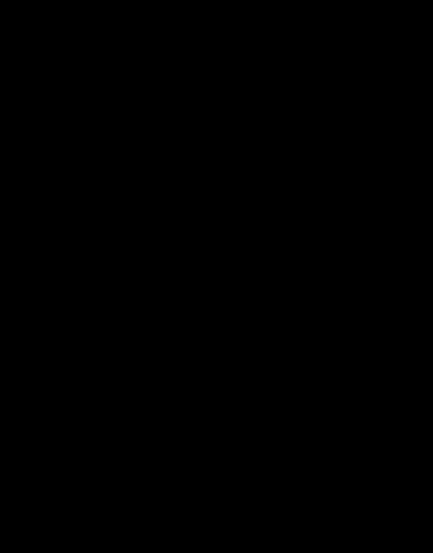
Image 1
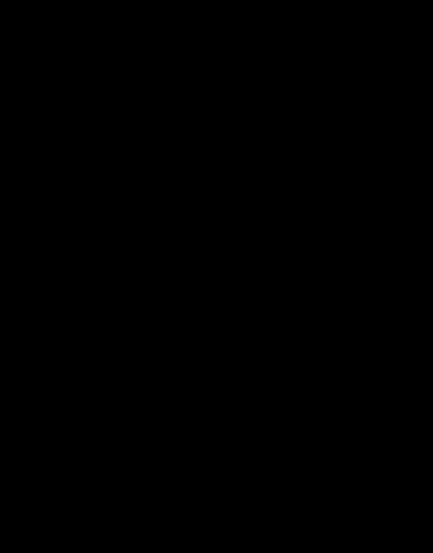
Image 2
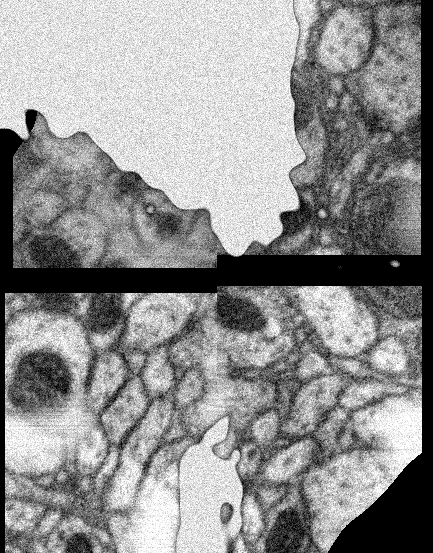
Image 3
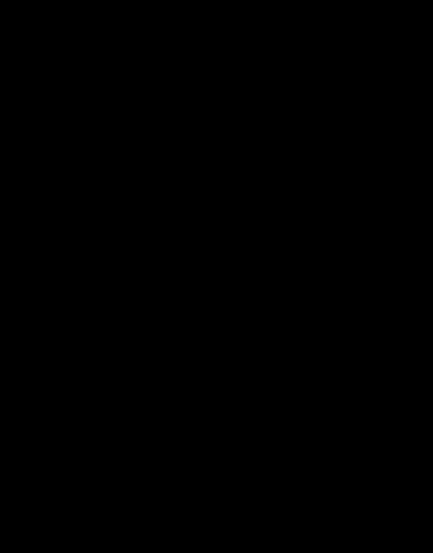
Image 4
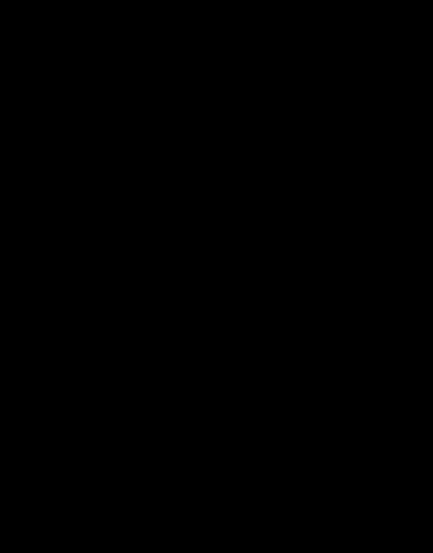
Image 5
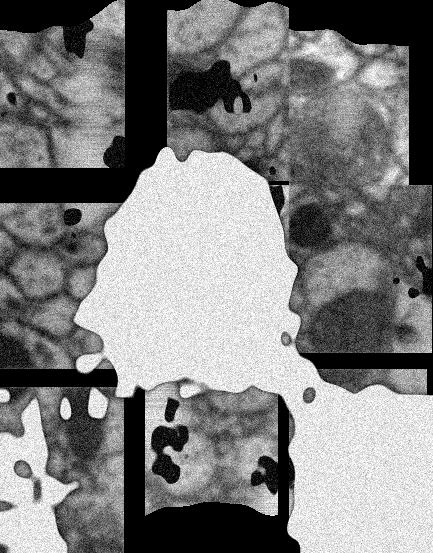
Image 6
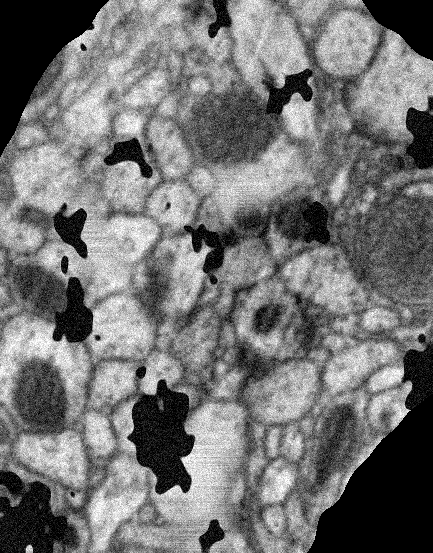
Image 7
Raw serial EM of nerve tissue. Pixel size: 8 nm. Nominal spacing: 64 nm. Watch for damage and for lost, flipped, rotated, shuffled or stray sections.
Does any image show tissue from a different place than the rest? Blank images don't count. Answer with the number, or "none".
none

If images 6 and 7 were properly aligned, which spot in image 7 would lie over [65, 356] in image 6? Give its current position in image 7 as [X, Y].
[84, 349]

